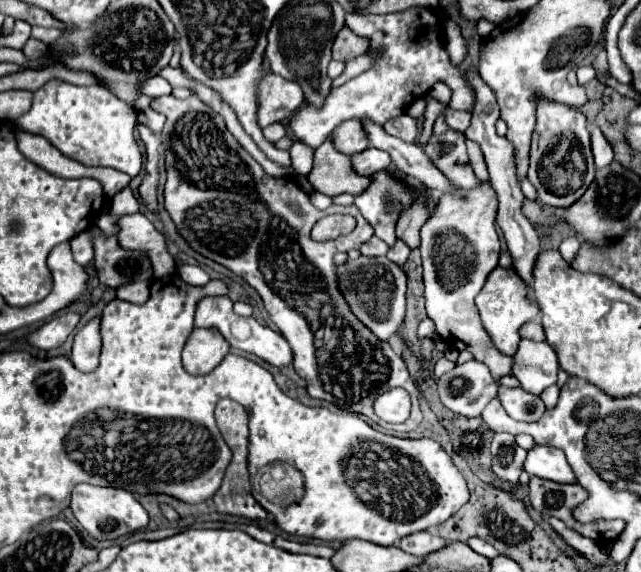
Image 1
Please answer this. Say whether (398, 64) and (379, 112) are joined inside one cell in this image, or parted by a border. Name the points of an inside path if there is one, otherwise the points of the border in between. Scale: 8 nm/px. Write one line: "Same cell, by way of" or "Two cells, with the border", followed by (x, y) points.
Same cell, by way of (408, 68), (398, 76), (371, 109)

